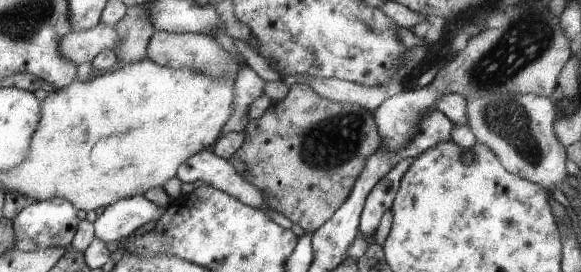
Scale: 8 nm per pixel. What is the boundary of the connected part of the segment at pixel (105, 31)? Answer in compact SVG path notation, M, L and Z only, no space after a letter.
M98 23L96 27L83 31L71 31L60 39L60 55L78 66L92 62L94 57L104 49L115 50L120 43L120 35L114 31L114 25Z

